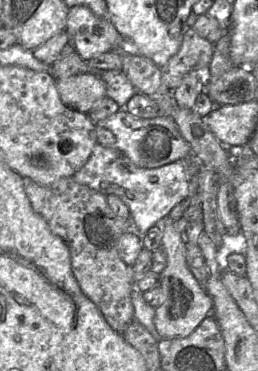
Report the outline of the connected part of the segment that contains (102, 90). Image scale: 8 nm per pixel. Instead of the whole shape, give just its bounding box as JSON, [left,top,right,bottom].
[56,73,106,114]

